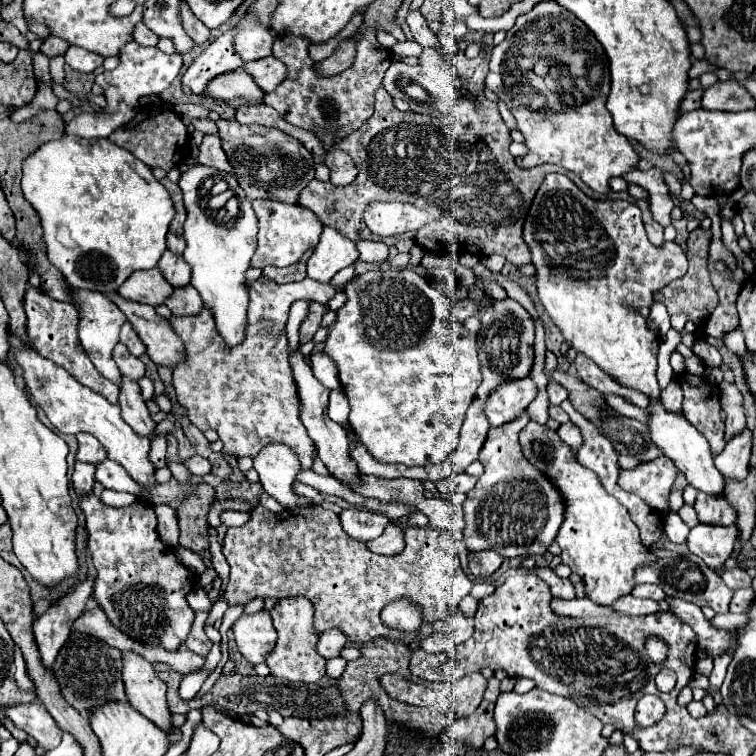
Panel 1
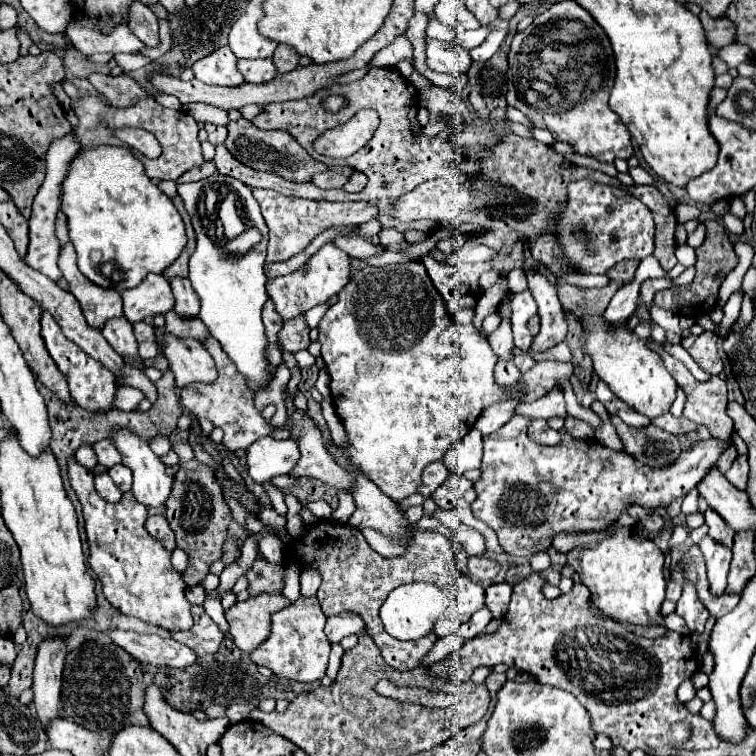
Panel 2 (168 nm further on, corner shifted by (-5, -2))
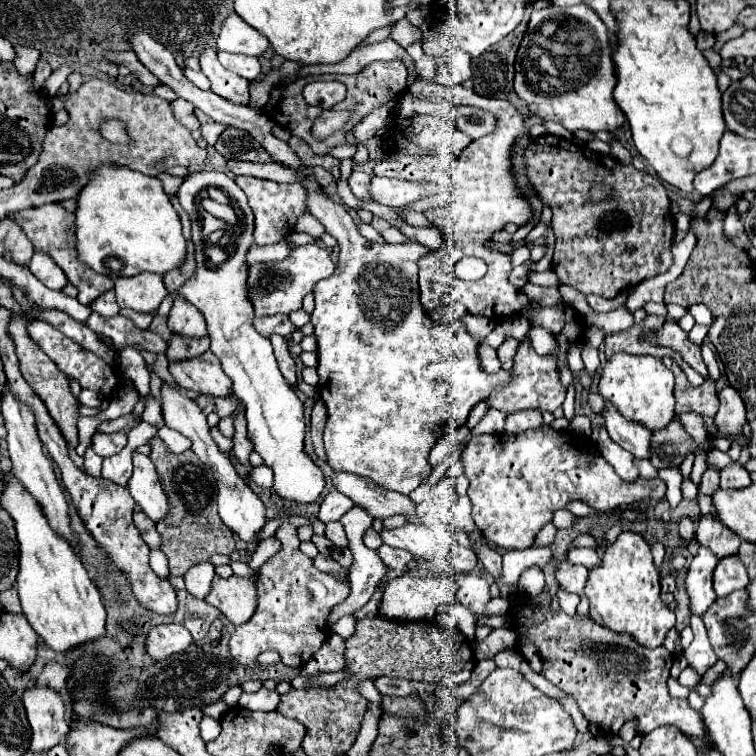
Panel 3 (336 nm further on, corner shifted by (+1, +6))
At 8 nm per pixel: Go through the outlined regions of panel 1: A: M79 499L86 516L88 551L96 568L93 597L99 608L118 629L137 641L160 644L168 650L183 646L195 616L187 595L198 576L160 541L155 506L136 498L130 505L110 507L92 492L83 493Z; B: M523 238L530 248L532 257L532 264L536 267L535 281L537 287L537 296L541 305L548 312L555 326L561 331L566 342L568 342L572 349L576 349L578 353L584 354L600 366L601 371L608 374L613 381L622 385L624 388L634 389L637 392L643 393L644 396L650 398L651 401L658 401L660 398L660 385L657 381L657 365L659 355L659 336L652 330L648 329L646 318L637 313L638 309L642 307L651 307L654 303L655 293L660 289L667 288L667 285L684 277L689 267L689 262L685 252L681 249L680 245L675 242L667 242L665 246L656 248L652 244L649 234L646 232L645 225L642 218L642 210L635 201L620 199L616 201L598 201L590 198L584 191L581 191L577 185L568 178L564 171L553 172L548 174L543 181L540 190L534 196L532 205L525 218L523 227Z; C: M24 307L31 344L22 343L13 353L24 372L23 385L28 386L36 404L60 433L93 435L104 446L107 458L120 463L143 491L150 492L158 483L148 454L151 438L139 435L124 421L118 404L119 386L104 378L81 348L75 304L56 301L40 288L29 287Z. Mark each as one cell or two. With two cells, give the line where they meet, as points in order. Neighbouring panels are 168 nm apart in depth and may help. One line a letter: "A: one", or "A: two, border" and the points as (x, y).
A: one
B: one
C: two, border (31, 344), (42, 356), (65, 368), (78, 381), (117, 404)

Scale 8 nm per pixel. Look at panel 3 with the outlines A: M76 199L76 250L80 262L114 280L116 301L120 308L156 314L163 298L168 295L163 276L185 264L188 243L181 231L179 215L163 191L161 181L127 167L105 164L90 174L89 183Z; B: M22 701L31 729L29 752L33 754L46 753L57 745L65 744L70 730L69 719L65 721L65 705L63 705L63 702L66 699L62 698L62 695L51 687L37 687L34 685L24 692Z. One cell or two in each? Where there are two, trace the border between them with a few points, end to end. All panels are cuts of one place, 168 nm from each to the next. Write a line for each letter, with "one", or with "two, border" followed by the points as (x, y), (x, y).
A: two, border (162, 276), (157, 272), (143, 271), (132, 276), (118, 276), (114, 280)
B: one

